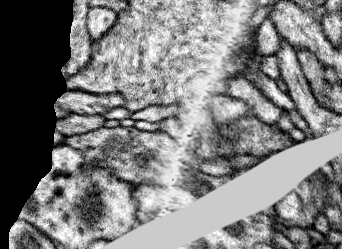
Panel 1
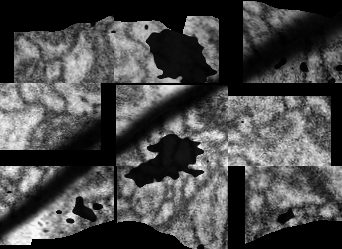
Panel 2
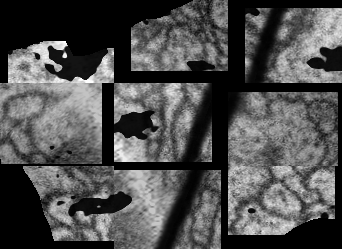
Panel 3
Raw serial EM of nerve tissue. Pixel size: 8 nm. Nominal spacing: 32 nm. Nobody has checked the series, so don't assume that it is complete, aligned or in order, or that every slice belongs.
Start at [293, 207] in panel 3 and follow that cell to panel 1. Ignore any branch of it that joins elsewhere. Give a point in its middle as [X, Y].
[99, 20]

